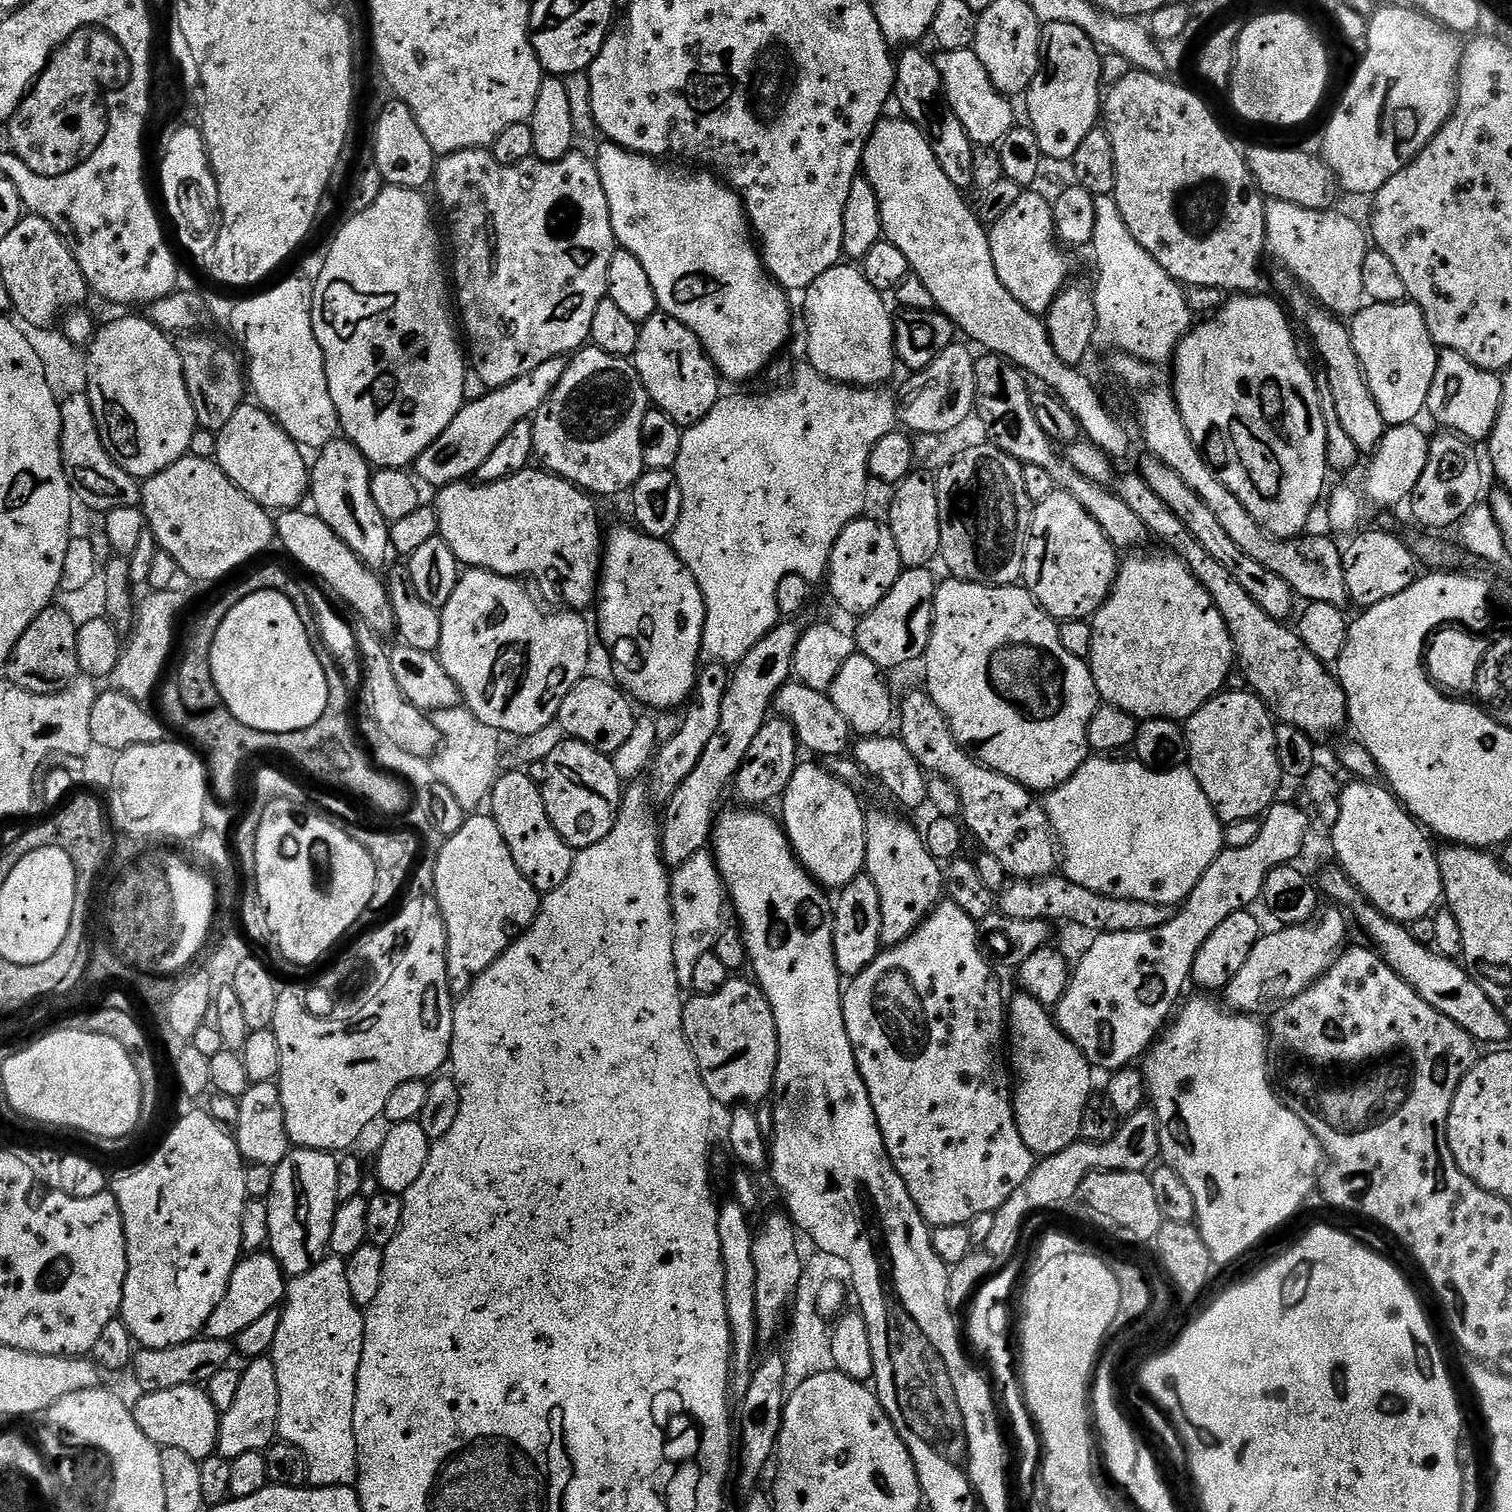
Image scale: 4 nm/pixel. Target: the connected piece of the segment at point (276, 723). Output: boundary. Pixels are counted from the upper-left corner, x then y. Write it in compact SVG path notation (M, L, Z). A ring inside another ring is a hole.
M255 592L229 610L218 626L210 666L223 707L254 730L306 730L326 710L328 687L322 662L310 646L294 602L280 592Z

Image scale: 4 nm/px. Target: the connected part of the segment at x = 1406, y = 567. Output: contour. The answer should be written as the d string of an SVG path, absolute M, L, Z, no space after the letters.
M1362 532L1353 535L1348 548L1346 544L1343 549L1348 599L1360 610L1378 606L1378 602L1386 602L1394 594L1402 594L1402 590L1418 579L1418 561L1408 544L1404 545L1392 532Z

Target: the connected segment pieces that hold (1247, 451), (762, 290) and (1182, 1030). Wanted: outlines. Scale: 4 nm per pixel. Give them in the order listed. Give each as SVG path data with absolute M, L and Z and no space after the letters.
M1236 294L1223 303L1214 314L1209 315L1205 324L1197 323L1192 331L1184 337L1182 343L1176 348L1174 357L1174 371L1172 372L1172 389L1178 402L1178 410L1182 414L1182 422L1186 422L1186 430L1190 438L1204 453L1205 460L1211 464L1217 476L1227 488L1232 491L1234 498L1246 506L1246 510L1264 527L1272 536L1280 540L1290 540L1299 537L1305 531L1308 519L1324 492L1324 483L1330 476L1327 460L1327 432L1323 422L1322 409L1319 405L1318 392L1315 389L1313 369L1308 369L1306 361L1300 357L1300 348L1296 345L1296 336L1288 325L1290 316L1283 307L1280 308L1268 296L1261 294Z
M611 142L601 143L600 153L595 153L596 169L602 178L602 190L606 190L606 198L610 206L610 222L616 235L617 245L623 251L634 254L638 262L642 262L642 270L650 277L650 286L654 286L654 294L659 311L678 318L682 326L686 326L702 342L706 354L711 358L713 366L725 381L728 380L752 380L756 375L763 373L777 359L776 356L788 344L792 336L792 308L788 305L789 293L781 288L772 275L764 267L764 257L758 251L754 243L753 229L746 211L746 205L739 192L733 190L719 175L708 170L696 170L691 172L691 167L671 168L671 163L661 162L659 159L642 156L638 152L630 152L627 148L621 148L619 144Z
M1196 995L1200 996L1194 997L1188 1005L1185 1003L1179 1009L1175 1019L1165 1027L1159 1039L1148 1049L1142 1060L1142 1071L1144 1084L1148 1088L1150 1107L1156 1113L1156 1120L1160 1123L1160 1156L1163 1163L1167 1167L1173 1168L1178 1174L1178 1178L1182 1178L1182 1182L1186 1182L1190 1194L1194 1194L1195 1223L1202 1234L1202 1242L1206 1242L1206 1250L1210 1250L1213 1261L1217 1265L1232 1264L1243 1252L1250 1251L1267 1232L1282 1227L1311 1198L1312 1192L1314 1196L1326 1157L1320 1148L1318 1138L1314 1138L1310 1126L1306 1126L1306 1122L1302 1122L1302 1118L1298 1118L1288 1109L1287 1103L1281 1099L1274 1087L1273 1077L1272 1080L1268 1077L1268 1068L1270 1072L1270 1036L1265 1025L1263 1028L1251 1015L1233 1014L1231 1011L1225 1010L1219 1003L1216 1005L1214 1001L1207 1000L1207 998L1212 999L1207 995Z

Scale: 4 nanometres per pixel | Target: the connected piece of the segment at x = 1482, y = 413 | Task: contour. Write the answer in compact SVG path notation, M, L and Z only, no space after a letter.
M1444 350L1438 355L1427 411L1432 412L1441 429L1455 432L1469 442L1484 442L1496 428L1503 393L1504 382L1497 373L1474 366L1474 362L1467 360L1460 352Z

